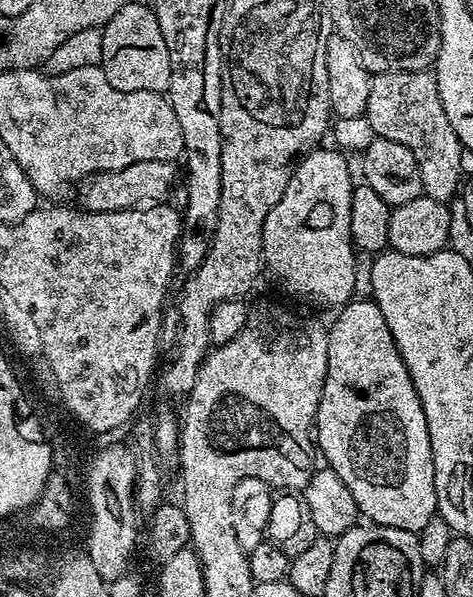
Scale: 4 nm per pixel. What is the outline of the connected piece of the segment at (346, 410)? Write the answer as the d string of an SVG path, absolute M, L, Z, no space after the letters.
M352 298L342 305L334 313L334 316L335 321L330 321L327 333L329 338L329 366L325 374L325 386L321 394L321 402L317 406L317 414L313 425L313 436L317 441L318 451L321 456L321 451L323 451L323 456L327 459L324 460L326 467L335 472L337 478L341 478L341 482L345 482L345 486L349 486L349 494L353 494L353 502L357 502L360 513L370 523L380 524L381 526L393 526L397 530L409 530L418 534L425 526L425 522L429 522L437 515L439 506L437 494L435 493L435 467L433 466L433 454L431 453L431 439L429 438L429 430L425 422L425 410L421 406L421 398L413 386L413 378L409 374L405 362L397 350L393 334L385 322L385 314L381 314L381 310L375 305L374 299Z

